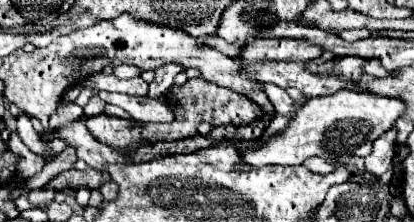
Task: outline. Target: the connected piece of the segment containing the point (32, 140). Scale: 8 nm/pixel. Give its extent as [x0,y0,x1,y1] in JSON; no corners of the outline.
[16,115,54,163]

